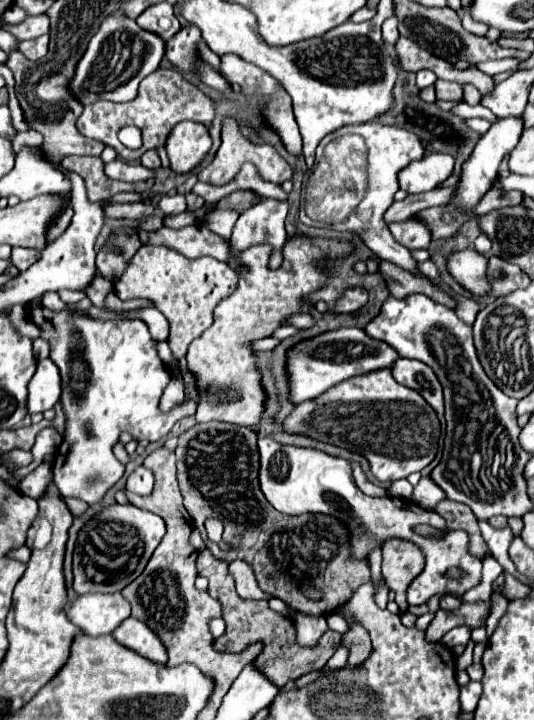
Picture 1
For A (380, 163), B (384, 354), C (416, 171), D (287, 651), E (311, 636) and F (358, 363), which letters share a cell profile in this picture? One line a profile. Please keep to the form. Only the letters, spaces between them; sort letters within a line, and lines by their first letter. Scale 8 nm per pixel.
A
B F
C
D
E

